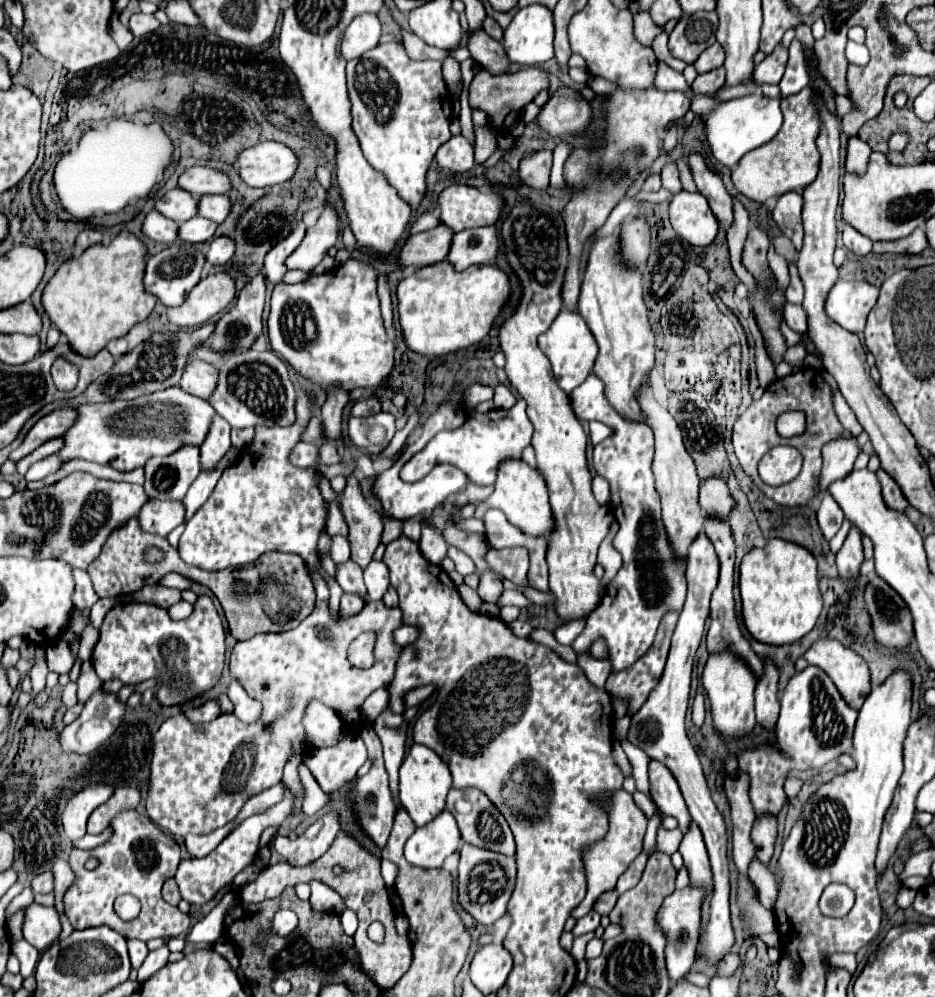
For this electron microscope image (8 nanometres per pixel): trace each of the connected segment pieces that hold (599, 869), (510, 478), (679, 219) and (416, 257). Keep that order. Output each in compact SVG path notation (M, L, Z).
M624 789L616 791L614 793L614 799L612 799L612 809L610 809L610 829L608 833L604 835L604 839L592 843L590 847L584 849L584 869L586 869L586 879L588 879L588 895L584 897L584 901L572 911L572 917L580 919L584 917L586 913L590 913L592 905L596 903L596 899L614 889L616 887L616 881L618 877L628 869L628 865L640 855L642 851L642 841L644 841L644 833L646 833L646 825L648 825L648 819L644 817L642 809L636 807L634 799L630 793L626 793Z
M506 461L500 465L494 493L486 501L482 501L476 515L482 517L488 509L500 509L506 515L506 519L514 527L520 527L520 531L524 531L526 535L544 537L546 541L550 541L550 535L554 531L554 513L550 511L548 487L546 481L524 461Z
M680 191L670 201L670 223L676 235L690 245L710 245L718 233L718 221L714 219L706 197L700 193Z
M434 227L430 231L412 235L404 241L400 253L398 253L398 267L400 269L408 269L412 267L426 267L438 261L444 261L448 251L450 251L450 243L452 243L452 231L448 227Z

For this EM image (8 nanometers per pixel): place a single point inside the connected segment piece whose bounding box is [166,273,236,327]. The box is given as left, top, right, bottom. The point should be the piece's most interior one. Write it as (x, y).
(211, 296)

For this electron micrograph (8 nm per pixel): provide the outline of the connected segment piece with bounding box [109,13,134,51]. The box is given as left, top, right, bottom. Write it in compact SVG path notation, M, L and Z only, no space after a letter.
M113 13L110 18L109 31L121 51L128 49L134 36L119 20L119 15Z

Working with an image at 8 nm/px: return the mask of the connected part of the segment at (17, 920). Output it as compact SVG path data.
M18 911L12 919L8 919L8 933L12 941L22 939L22 921L24 921L24 911Z

